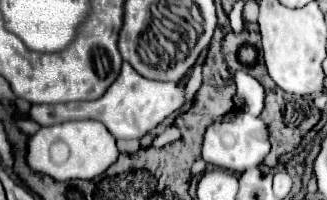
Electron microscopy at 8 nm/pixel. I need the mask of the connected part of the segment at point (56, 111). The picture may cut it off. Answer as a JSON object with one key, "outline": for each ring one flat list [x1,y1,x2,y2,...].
{"outline":[[123,62,123,70,119,78,111,84,111,88,99,100,91,102,69,102,69,104,33,104,31,118,41,126,53,126,67,120,101,120,115,138,143,138,157,124,161,124,167,116,181,110,185,104,185,84,183,82,159,82,143,78,139,72,131,68,129,62]]}

